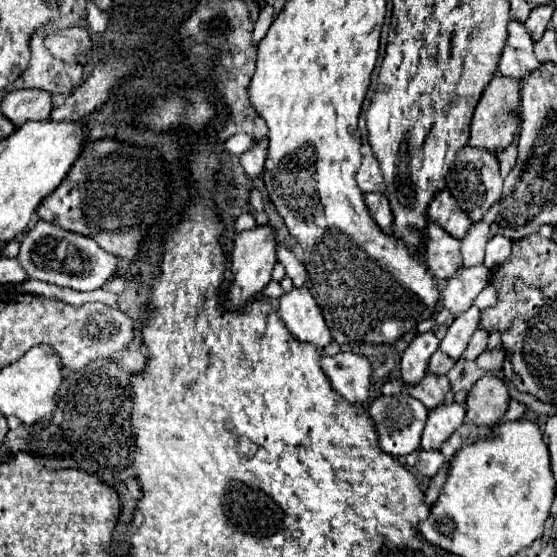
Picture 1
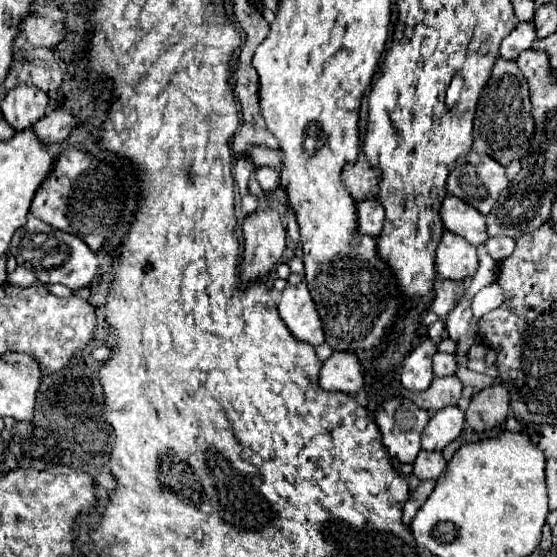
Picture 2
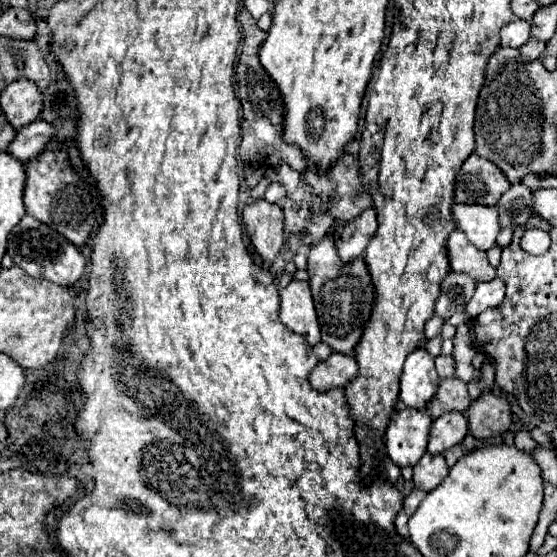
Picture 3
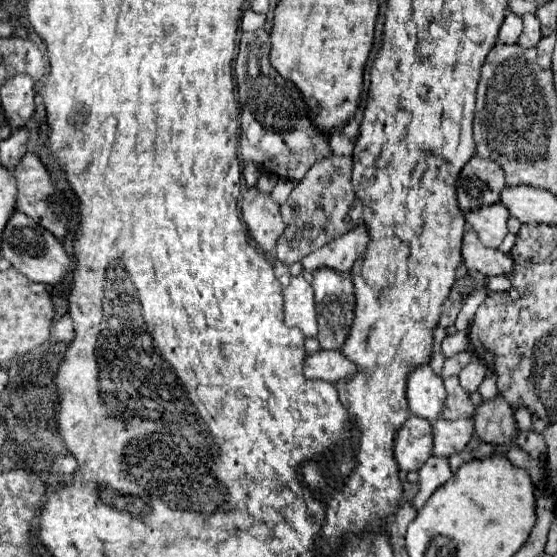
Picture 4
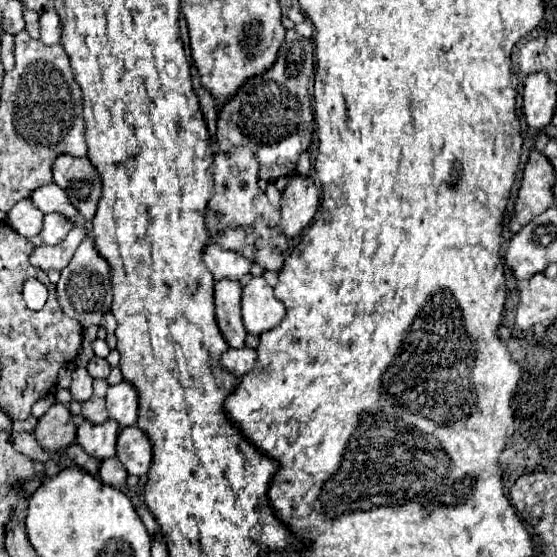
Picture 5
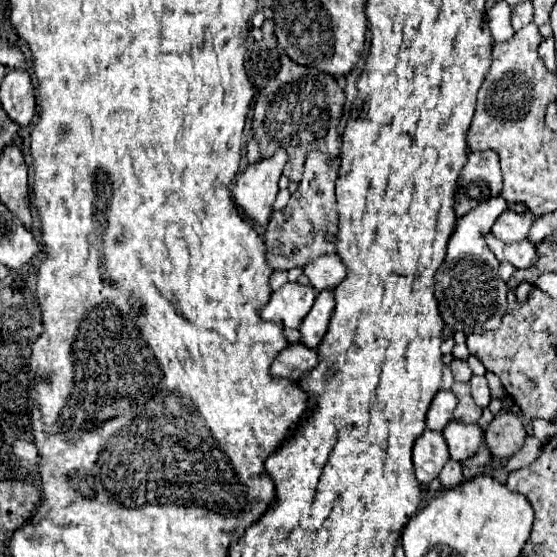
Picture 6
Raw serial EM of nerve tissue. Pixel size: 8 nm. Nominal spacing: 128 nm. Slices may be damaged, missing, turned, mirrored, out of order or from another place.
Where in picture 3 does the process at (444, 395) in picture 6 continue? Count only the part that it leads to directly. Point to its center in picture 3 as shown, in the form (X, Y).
(419, 381)

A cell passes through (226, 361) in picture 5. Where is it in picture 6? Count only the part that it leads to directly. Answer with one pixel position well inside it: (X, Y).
(293, 363)

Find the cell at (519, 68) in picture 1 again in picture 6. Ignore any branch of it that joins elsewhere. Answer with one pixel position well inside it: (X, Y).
(499, 19)

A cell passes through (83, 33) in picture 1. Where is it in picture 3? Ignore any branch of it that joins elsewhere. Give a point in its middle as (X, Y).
(18, 24)

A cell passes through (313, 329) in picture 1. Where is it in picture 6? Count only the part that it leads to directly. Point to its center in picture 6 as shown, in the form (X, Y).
(289, 307)

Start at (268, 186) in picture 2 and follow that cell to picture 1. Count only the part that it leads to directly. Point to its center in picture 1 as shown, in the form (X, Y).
(253, 161)

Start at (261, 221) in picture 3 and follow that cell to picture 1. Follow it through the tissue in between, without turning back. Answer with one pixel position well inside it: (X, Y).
(254, 254)

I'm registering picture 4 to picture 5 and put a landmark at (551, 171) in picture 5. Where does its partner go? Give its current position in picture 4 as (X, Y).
(5, 171)

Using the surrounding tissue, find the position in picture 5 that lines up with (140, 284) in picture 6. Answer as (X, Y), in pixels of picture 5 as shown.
(416, 284)

